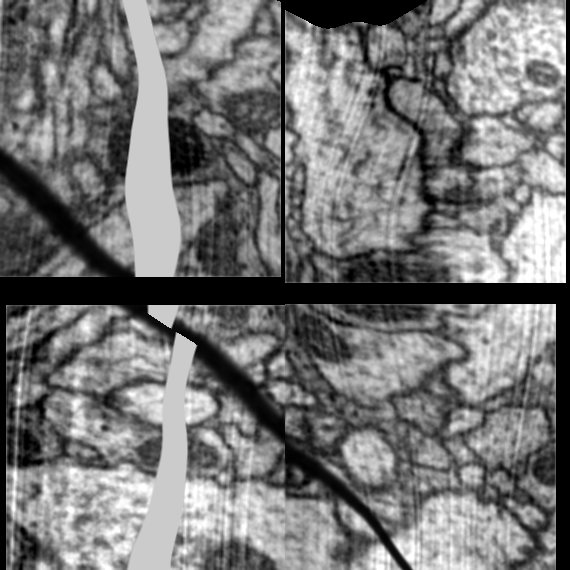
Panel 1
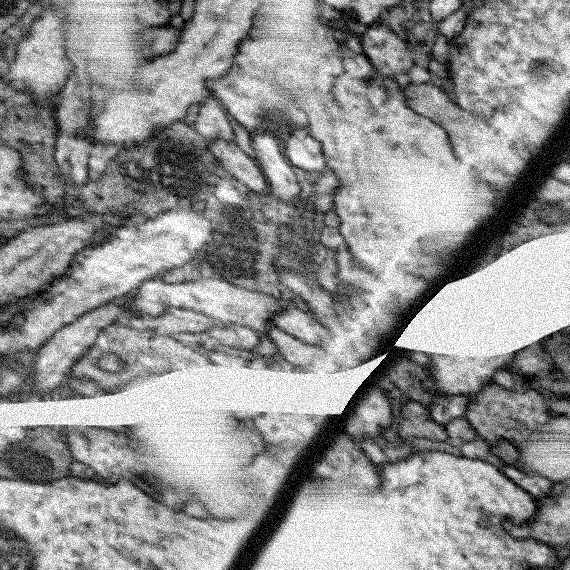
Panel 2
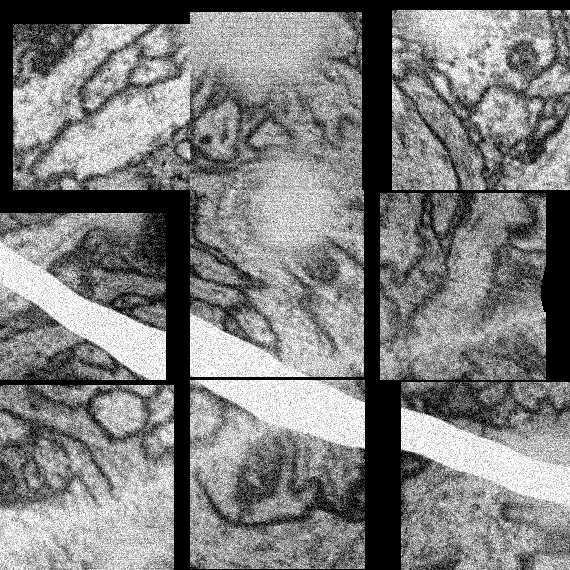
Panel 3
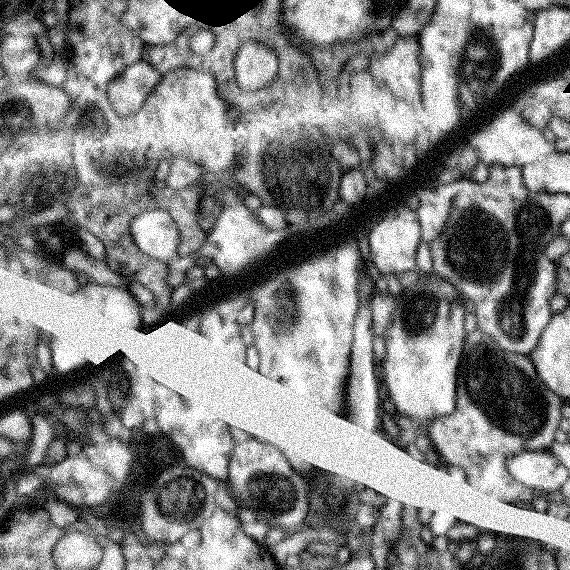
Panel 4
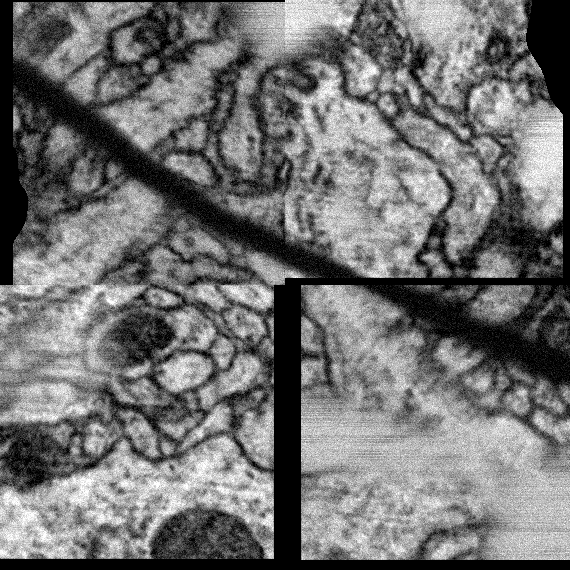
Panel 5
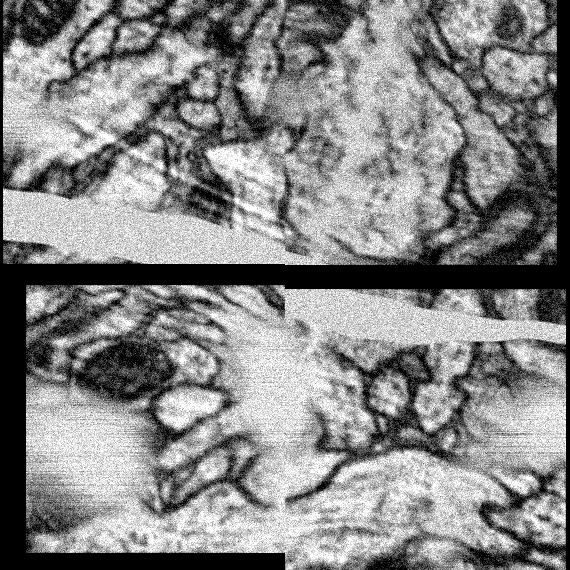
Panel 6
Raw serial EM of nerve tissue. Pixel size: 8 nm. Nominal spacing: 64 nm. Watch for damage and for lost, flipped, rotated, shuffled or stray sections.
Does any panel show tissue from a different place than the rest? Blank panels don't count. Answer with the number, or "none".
4

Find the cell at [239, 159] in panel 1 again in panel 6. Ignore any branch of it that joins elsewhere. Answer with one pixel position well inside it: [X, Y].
[205, 116]

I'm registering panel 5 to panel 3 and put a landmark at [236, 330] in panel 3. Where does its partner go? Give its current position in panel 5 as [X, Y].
[268, 342]

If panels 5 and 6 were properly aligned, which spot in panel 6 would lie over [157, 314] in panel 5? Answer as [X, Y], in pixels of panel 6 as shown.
[151, 347]

